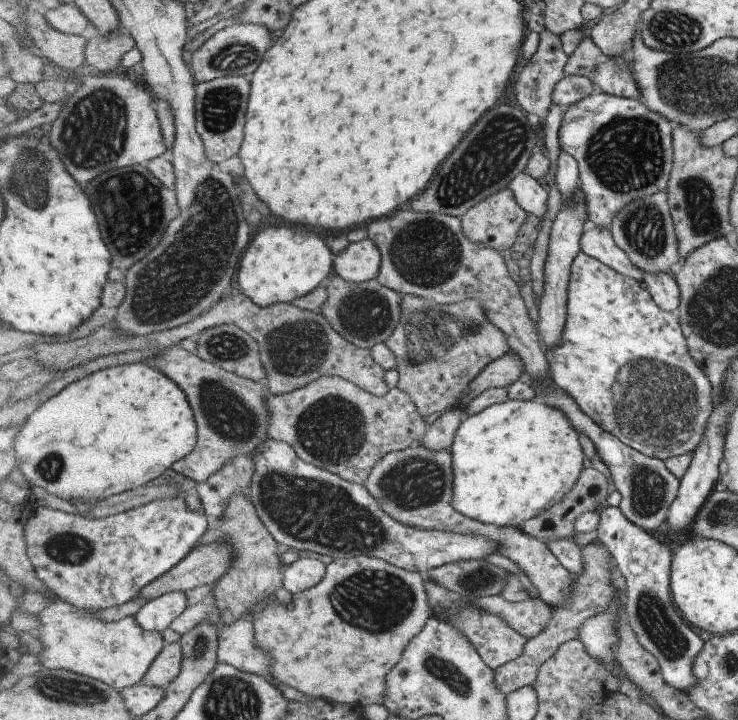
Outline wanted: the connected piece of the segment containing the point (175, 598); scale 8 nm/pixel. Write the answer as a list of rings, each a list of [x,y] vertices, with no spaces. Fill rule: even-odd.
[[[167,593],[155,600],[145,603],[135,614],[138,625],[148,631],[167,630],[170,624],[183,614],[189,606],[189,594]]]

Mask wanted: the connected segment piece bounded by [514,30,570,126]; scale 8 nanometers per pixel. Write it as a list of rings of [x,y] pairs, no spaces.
[[[545,30],[539,34],[539,37],[537,52],[531,56],[523,69],[519,70],[514,88],[521,107],[528,113],[537,115],[541,126],[543,126],[545,116],[549,112],[549,106],[553,102],[555,86],[567,75],[566,66],[570,56],[563,50],[563,42],[561,42],[558,34]]]

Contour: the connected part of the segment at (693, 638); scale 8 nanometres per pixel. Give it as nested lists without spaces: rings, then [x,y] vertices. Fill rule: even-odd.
[[[608,506],[601,512],[597,531],[597,538],[608,546],[616,566],[626,578],[626,615],[639,642],[659,659],[662,675],[669,684],[682,691],[691,691],[698,684],[694,662],[705,648],[706,642],[693,632],[693,628],[677,612],[671,588],[674,547],[657,533],[643,530],[631,522],[619,506]]]

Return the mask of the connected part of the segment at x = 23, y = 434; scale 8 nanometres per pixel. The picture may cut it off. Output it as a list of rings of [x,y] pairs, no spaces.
[[[145,362],[103,369],[72,382],[47,399],[23,424],[14,440],[15,475],[21,475],[23,470],[27,481],[65,500],[99,500],[153,484],[155,478],[163,476],[165,470],[198,445],[198,422],[186,391],[163,371]]]

